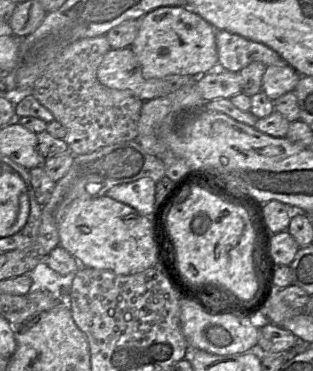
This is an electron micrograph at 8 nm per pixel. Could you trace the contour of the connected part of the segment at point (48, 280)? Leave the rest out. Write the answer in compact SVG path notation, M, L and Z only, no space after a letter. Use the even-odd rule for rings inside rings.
M45 261L30 271L32 287L30 290L48 290L58 300L70 308L70 290L75 277L74 272L61 275L52 270Z

